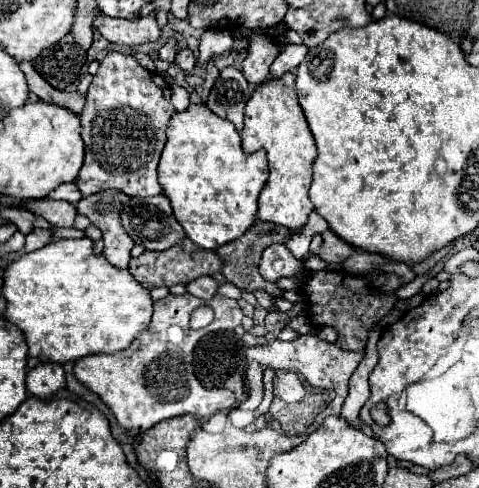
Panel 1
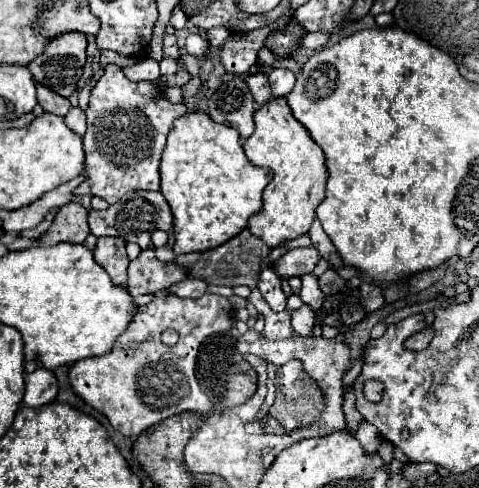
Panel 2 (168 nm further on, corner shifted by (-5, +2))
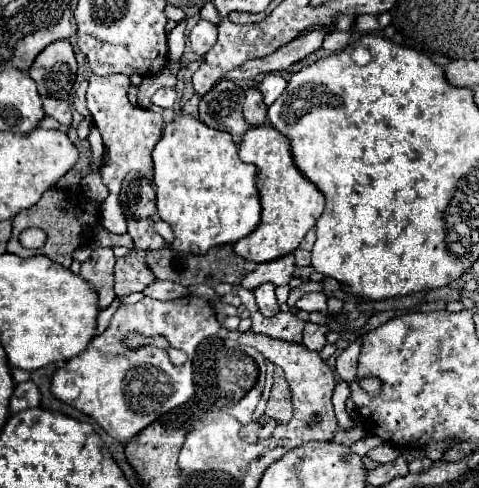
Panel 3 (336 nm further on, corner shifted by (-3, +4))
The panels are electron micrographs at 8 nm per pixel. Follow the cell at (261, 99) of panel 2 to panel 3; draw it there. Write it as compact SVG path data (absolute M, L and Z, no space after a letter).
M250 87L246 91L246 99L244 99L244 117L248 121L248 125L264 125L266 123L266 113L268 107L264 105L264 97L260 93L260 89Z

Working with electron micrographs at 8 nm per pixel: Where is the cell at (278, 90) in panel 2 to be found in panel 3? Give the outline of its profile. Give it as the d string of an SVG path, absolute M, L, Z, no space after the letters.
M268 73L266 79L260 83L260 91L268 107L280 97L280 93L284 93L284 89L286 89L286 79L280 73Z

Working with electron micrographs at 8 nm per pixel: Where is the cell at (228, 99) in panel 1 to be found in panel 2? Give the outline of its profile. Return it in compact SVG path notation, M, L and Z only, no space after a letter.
M230 79L208 99L208 115L216 123L234 127L240 139L246 139L254 131L254 101L248 85L242 79Z

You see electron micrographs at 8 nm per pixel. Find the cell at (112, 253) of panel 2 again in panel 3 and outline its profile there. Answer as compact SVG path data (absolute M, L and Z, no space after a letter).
M96 247L88 261L82 263L80 275L92 283L100 295L100 309L106 309L114 299L114 263L112 247Z

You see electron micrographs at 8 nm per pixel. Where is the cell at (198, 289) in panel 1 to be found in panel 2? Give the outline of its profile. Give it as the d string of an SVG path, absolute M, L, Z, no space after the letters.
M184 279L182 283L174 283L174 287L168 287L170 295L176 297L202 297L206 293L206 283L200 279Z

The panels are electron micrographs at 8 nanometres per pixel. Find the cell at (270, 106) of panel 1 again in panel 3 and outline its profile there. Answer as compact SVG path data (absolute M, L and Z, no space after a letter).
M266 123L250 127L242 143L238 145L238 151L244 163L252 163L260 169L258 187L262 197L262 221L256 231L234 243L236 253L254 263L272 261L286 253L292 253L294 249L298 249L304 235L314 227L316 219L324 211L324 195L296 167L290 139L280 131L276 131L272 125Z

